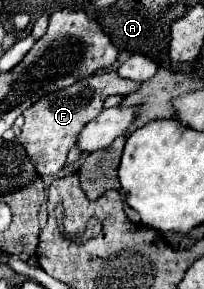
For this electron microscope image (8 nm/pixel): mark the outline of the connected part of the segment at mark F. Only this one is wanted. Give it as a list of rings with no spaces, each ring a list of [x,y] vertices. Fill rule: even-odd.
[[[112,70],[106,74],[86,76],[68,88],[50,92],[24,110],[24,126],[22,132],[16,136],[16,142],[24,146],[26,156],[36,166],[38,174],[54,176],[64,168],[66,156],[76,144],[78,132],[104,110],[104,100],[112,94],[132,94],[132,90],[136,90],[138,86],[138,82],[118,78],[118,74]]]

